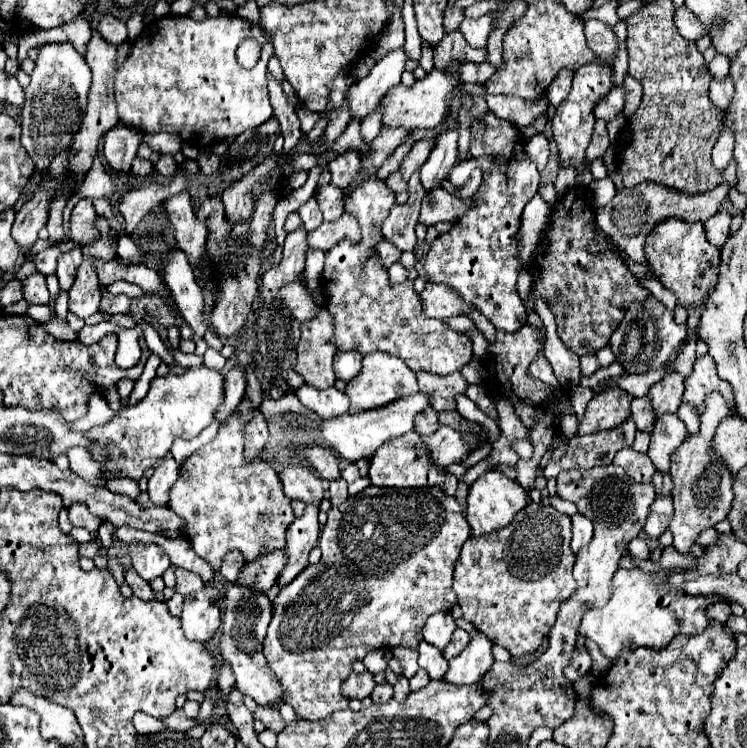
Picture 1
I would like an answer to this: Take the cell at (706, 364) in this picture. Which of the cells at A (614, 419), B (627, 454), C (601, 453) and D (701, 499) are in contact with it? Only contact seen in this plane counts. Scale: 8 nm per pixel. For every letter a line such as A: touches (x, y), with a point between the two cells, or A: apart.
A: apart
B: apart
C: apart
D: touches (719, 394)

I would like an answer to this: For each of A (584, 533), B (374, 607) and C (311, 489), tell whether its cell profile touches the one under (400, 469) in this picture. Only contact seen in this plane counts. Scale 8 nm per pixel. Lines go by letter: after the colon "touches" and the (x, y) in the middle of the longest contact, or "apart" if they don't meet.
A: apart
B: touches (415, 487)
C: apart

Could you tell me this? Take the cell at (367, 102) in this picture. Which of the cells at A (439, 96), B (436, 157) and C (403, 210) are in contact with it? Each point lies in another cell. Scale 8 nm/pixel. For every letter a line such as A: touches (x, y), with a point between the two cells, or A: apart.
A: touches (386, 93)
B: apart
C: apart

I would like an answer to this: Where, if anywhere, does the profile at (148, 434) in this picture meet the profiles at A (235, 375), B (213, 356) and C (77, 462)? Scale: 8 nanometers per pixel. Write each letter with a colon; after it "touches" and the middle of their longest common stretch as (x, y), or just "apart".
A: touches (222, 400)
B: touches (211, 368)
C: touches (94, 461)

